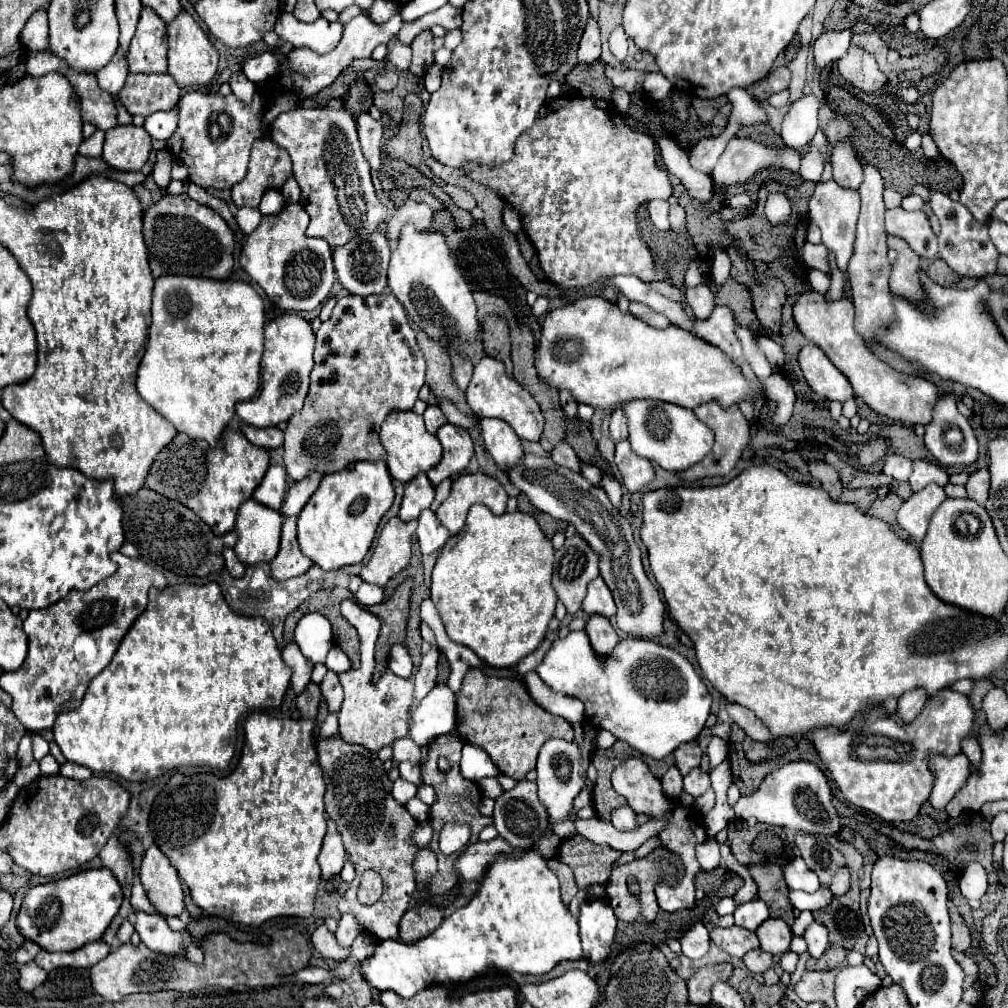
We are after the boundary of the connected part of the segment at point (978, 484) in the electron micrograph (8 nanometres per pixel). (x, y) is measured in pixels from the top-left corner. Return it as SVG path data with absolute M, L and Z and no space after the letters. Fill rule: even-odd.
M975 470L971 476L969 476L969 482L965 484L967 486L967 492L969 492L969 498L979 502L979 504L985 504L987 502L987 496L989 496L989 470Z

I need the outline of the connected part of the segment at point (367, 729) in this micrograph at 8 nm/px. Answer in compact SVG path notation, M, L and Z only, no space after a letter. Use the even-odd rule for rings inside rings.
M347 670L339 674L339 682L345 688L345 702L339 712L339 736L349 744L361 744L367 750L381 750L387 744L393 744L399 738L405 738L405 722L409 714L409 706L413 704L413 680L397 678L391 670L385 670L377 684L371 682L371 676L361 676L359 670Z

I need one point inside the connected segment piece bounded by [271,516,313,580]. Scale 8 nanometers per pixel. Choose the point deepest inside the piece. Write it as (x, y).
(290, 561)

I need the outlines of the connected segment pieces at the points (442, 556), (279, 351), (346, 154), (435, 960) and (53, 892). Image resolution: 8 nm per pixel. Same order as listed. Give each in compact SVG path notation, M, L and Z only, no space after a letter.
M483 504L469 508L463 530L451 536L441 548L433 568L431 600L439 610L447 636L453 642L471 648L483 662L497 669L511 668L531 654L545 638L549 620L555 612L557 596L551 586L553 552L551 540L545 538L533 516L523 512L495 516Z
M283 314L265 326L265 352L261 360L261 390L255 398L235 406L237 416L257 428L277 426L287 422L303 408L309 390L309 372L313 368L315 332L299 314Z
M299 106L295 110L289 110L277 116L277 120L273 122L271 138L275 144L285 148L291 156L293 176L301 188L301 206L311 218L305 232L307 236L327 240L331 246L331 252L335 252L335 248L351 242L359 234L371 234L379 228L379 224L385 220L387 208L381 204L381 200L373 190L369 164L361 154L361 146L357 138L357 122L349 110Z
M519 852L497 856L475 898L445 918L427 938L415 944L379 942L375 952L361 962L361 976L377 990L393 990L401 998L411 998L425 986L455 986L487 968L541 976L565 960L581 958L579 924L561 900L557 876L537 852Z
M95 868L27 890L17 914L19 934L47 952L73 952L101 940L121 906L121 886L111 870Z

